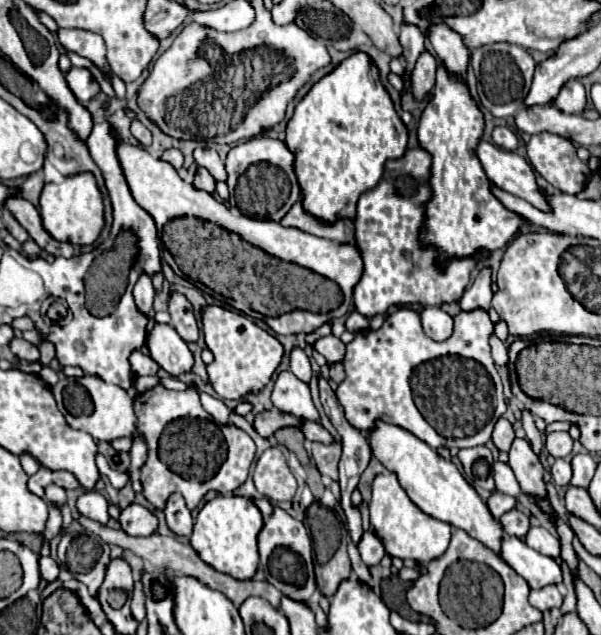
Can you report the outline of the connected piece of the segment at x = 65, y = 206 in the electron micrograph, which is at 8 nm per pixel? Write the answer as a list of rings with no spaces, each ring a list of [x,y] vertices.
[[[79,173],[65,177],[63,183],[47,183],[41,193],[41,217],[45,229],[57,241],[69,241],[75,247],[95,243],[105,227],[105,205],[95,177]]]

